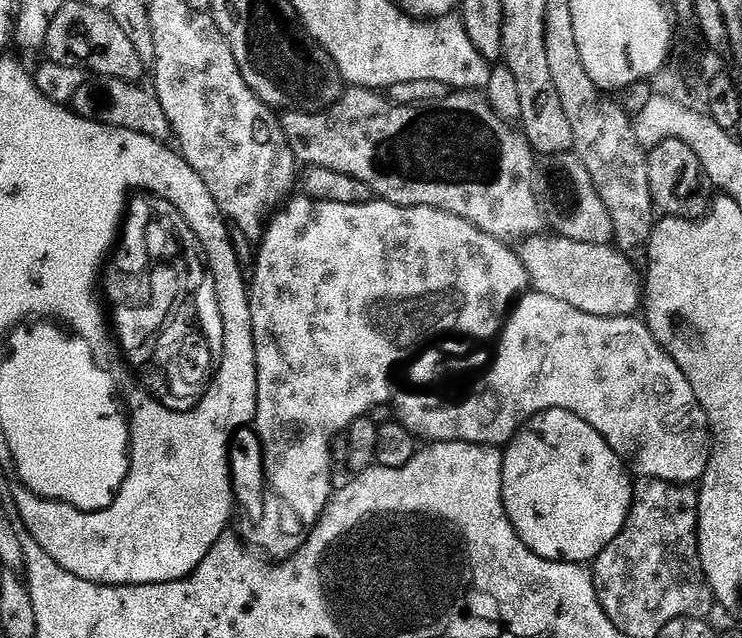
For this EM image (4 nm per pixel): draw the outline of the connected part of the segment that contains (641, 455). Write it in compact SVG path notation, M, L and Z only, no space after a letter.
M532 290L521 295L511 309L496 346L492 363L481 376L478 386L464 396L461 404L445 402L438 405L431 398L404 390L397 396L395 393L390 400L395 423L420 442L504 446L532 417L557 408L594 426L594 430L606 438L610 450L614 450L614 454L618 454L618 458L637 477L649 476L671 484L689 486L704 479L712 453L708 415L702 410L686 374L682 374L674 358L660 349L643 319L586 314L582 310L574 310L574 306L566 306L566 302L558 302L558 298L550 298L550 294Z

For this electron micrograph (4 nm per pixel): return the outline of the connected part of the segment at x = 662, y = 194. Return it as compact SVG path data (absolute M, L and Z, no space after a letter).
M667 140L647 153L650 174L650 194L653 205L665 217L678 220L701 220L708 215L714 199L714 189L698 162L698 154L686 142Z

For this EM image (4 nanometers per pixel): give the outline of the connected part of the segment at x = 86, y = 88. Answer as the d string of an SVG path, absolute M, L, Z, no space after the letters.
M109 76L85 79L78 92L70 101L72 111L90 122L98 122L106 126L114 126L122 130L134 130L138 134L146 134L155 140L167 141L170 136L166 110L158 102L158 98L148 89L139 88L139 83L131 80L115 80Z

